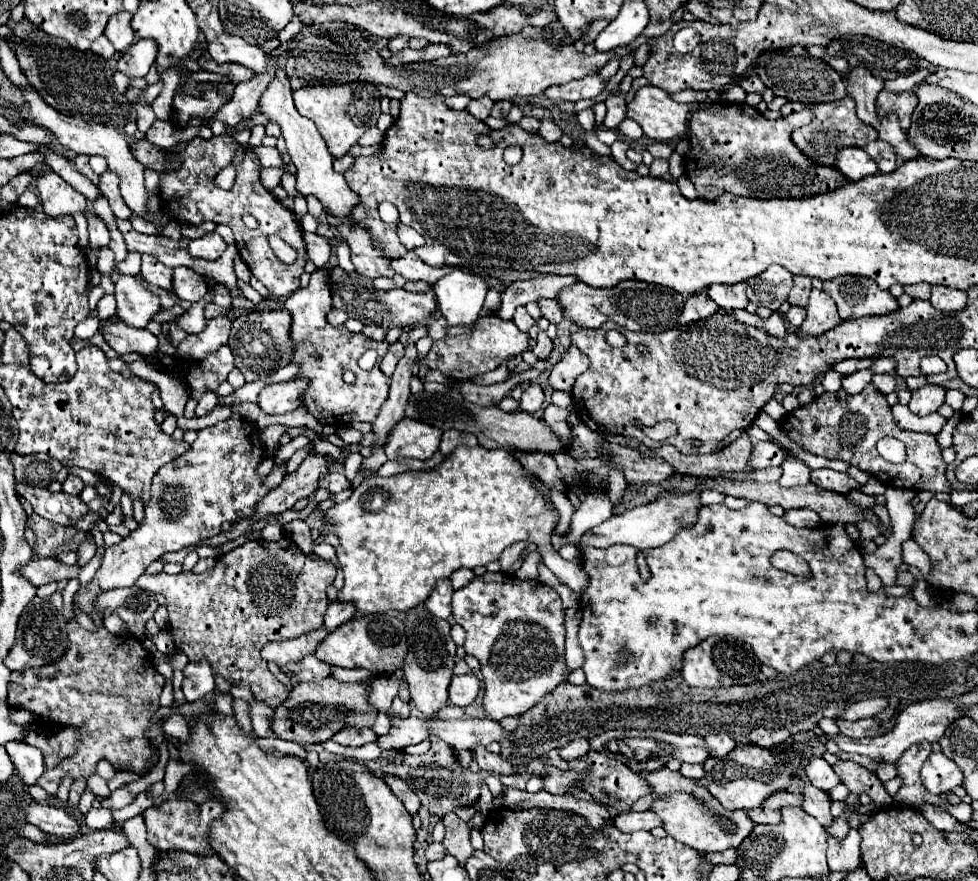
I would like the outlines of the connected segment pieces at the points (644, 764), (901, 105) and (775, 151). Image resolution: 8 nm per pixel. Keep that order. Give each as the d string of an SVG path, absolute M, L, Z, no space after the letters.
M618 729L596 735L588 741L594 751L606 753L608 757L622 761L636 773L652 773L666 765L666 759L678 759L682 763L704 763L710 753L706 753L704 737L688 735L688 733L672 733L662 729Z
M886 89L880 91L878 95L878 109L888 111L888 113L896 113L900 119L902 129L908 129L912 123L912 111L918 105L916 95L912 91L904 91L904 93L890 93Z
M712 103L706 109L698 109L698 113L690 117L690 151L684 155L684 173L694 183L698 197L708 201L716 199L720 193L734 193L756 199L802 199L848 185L850 179L842 177L834 165L814 165L814 161L810 161L794 145L790 133L810 123L813 117L810 109L802 109L788 117L768 121L762 117L762 113L756 111L756 107L750 107L748 103Z

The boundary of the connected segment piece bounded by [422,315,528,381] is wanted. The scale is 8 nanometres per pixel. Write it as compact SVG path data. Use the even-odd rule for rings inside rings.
M484 315L484 317L478 317L476 327L470 333L434 341L432 349L422 359L422 363L430 369L442 371L452 381L466 381L496 369L502 361L506 361L512 355L520 355L526 349L528 349L528 335L518 331L514 321L504 321L498 315Z

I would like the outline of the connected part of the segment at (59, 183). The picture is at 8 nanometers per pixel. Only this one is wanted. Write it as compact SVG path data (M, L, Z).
M44 171L38 177L36 189L38 189L38 197L44 205L44 213L50 217L84 213L88 207L86 197L52 171Z

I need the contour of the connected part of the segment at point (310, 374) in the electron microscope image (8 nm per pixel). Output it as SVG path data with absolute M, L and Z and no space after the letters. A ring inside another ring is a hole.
M318 269L310 275L310 285L306 289L298 289L292 293L284 307L292 313L292 339L296 343L294 363L300 365L298 377L310 379L306 389L306 399L302 407L312 413L320 423L328 425L348 425L352 421L374 421L378 409L388 397L390 377L386 377L378 365L372 371L362 371L358 367L358 357L370 349L376 349L378 359L386 355L386 341L372 341L362 333L350 333L346 327L330 325L326 321L326 313L332 309L332 293L330 293L330 273L328 269ZM352 369L356 373L356 383L346 385L342 381L342 371Z

